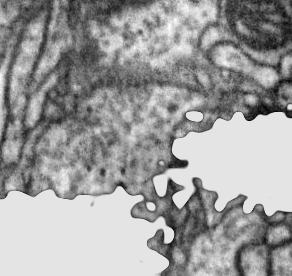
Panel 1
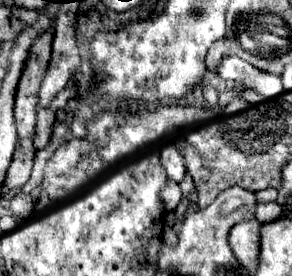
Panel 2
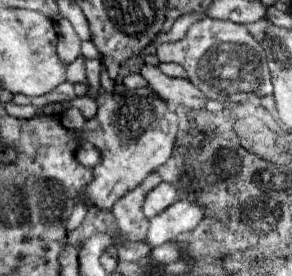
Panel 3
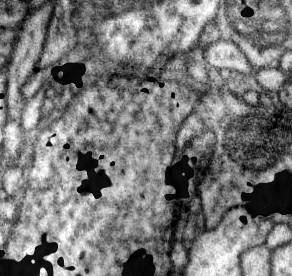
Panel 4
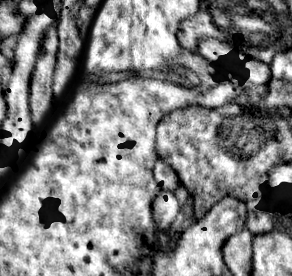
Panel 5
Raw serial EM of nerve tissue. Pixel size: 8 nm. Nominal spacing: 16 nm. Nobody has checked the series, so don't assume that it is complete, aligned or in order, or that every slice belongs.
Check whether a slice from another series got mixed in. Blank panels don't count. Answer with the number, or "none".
3

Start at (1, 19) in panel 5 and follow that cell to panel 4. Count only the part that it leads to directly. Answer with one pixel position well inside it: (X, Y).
(9, 12)

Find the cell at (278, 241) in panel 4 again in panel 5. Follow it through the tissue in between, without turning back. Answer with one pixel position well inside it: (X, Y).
(258, 223)

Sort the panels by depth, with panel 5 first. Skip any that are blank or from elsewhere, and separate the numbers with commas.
5, 2, 1, 4

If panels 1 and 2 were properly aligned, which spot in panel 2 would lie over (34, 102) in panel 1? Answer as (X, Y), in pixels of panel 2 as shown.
(42, 122)

